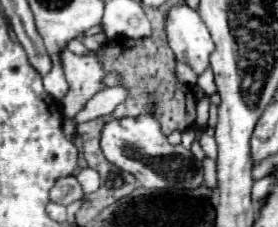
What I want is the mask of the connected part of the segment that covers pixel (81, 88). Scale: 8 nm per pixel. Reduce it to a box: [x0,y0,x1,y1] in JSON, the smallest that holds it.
[60,50,108,116]

